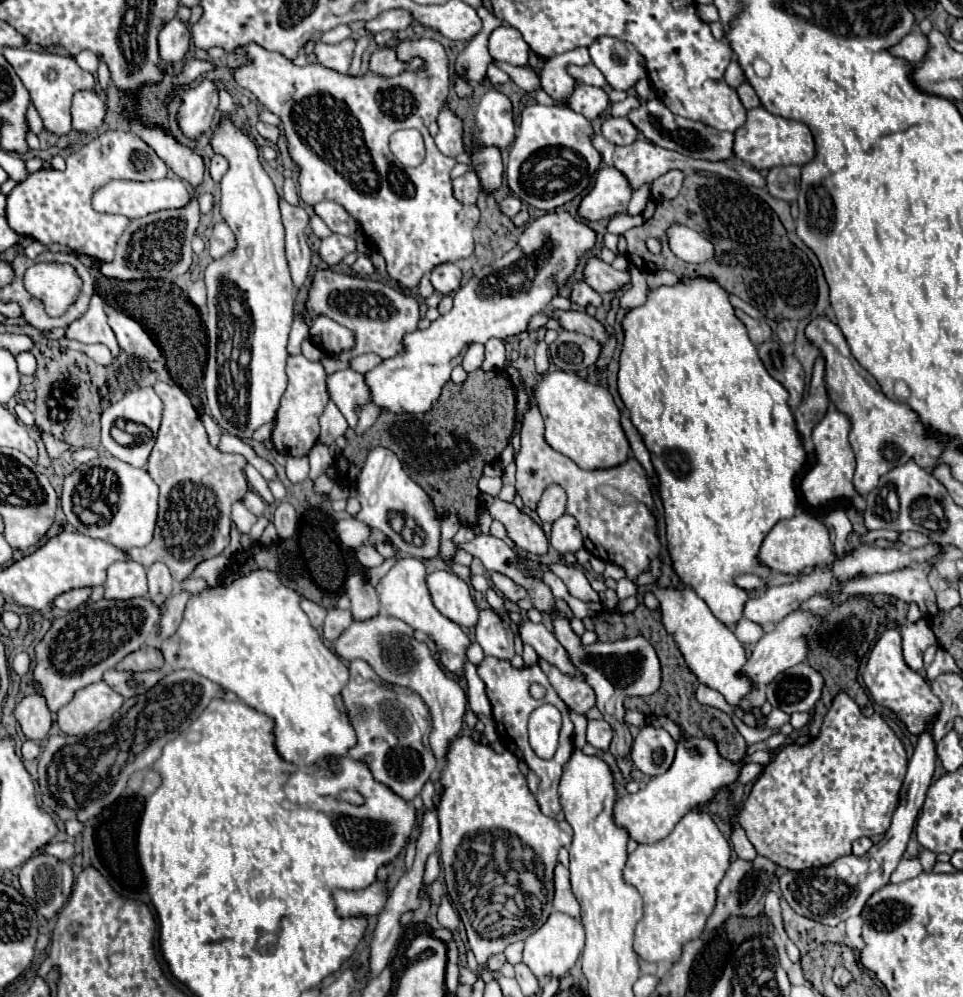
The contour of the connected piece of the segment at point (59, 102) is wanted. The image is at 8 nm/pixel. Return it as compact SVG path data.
M5 47L1 55L11 63L19 79L23 81L25 89L31 95L31 101L35 109L39 111L39 117L43 119L43 125L49 133L61 137L71 133L71 97L79 89L93 89L95 79L91 73L83 71L71 55L55 55L55 53L37 53L31 49L17 49L17 47Z

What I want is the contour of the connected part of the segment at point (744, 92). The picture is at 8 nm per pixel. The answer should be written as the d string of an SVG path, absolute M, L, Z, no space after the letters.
M745 81L743 85L739 85L737 95L739 95L741 103L745 105L745 109L753 109L753 107L759 107L759 105L761 105L761 101L759 101L759 97L757 97L755 89L751 89L751 85L749 85L747 81Z

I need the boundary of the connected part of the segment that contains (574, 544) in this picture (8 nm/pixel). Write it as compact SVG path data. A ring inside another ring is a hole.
M563 515L553 523L549 543L559 551L559 553L575 553L577 549L583 547L583 537L579 533L577 521L571 515Z

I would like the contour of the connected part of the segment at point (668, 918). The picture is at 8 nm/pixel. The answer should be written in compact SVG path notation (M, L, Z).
M689 811L659 843L639 845L627 859L623 879L643 897L643 919L635 927L635 953L653 963L673 963L683 943L699 937L715 905L715 889L729 869L729 843L705 811Z

